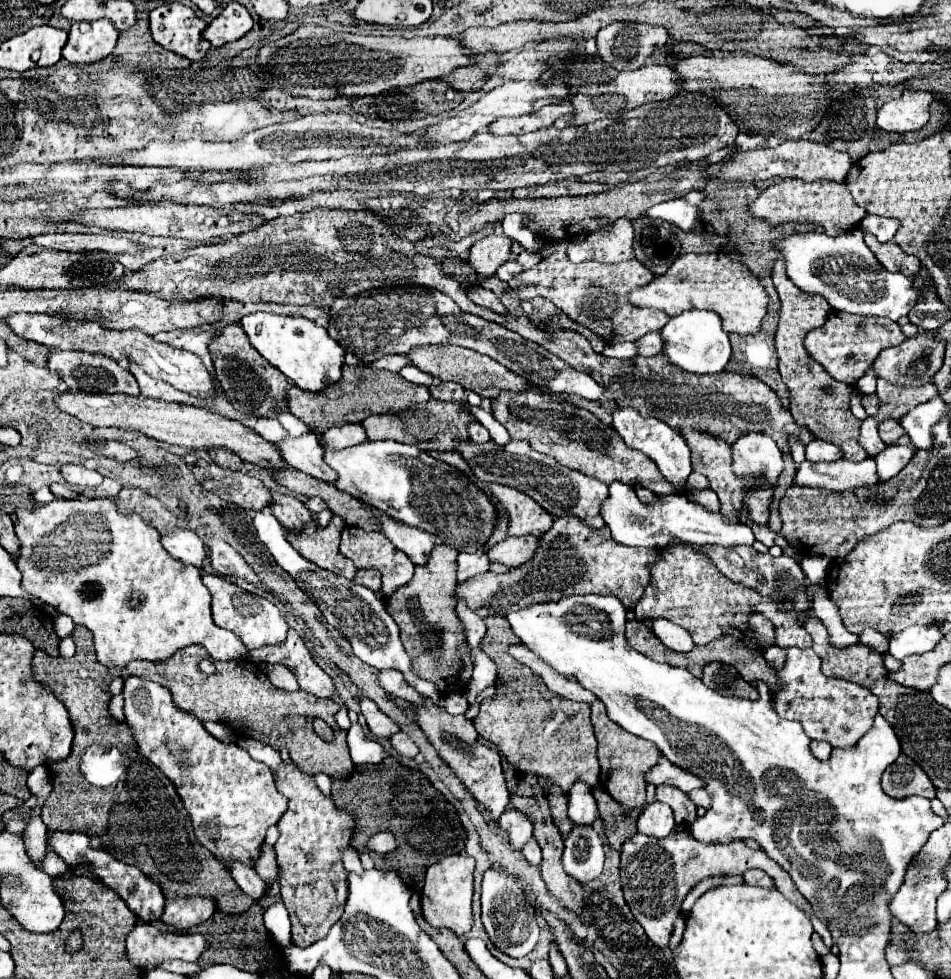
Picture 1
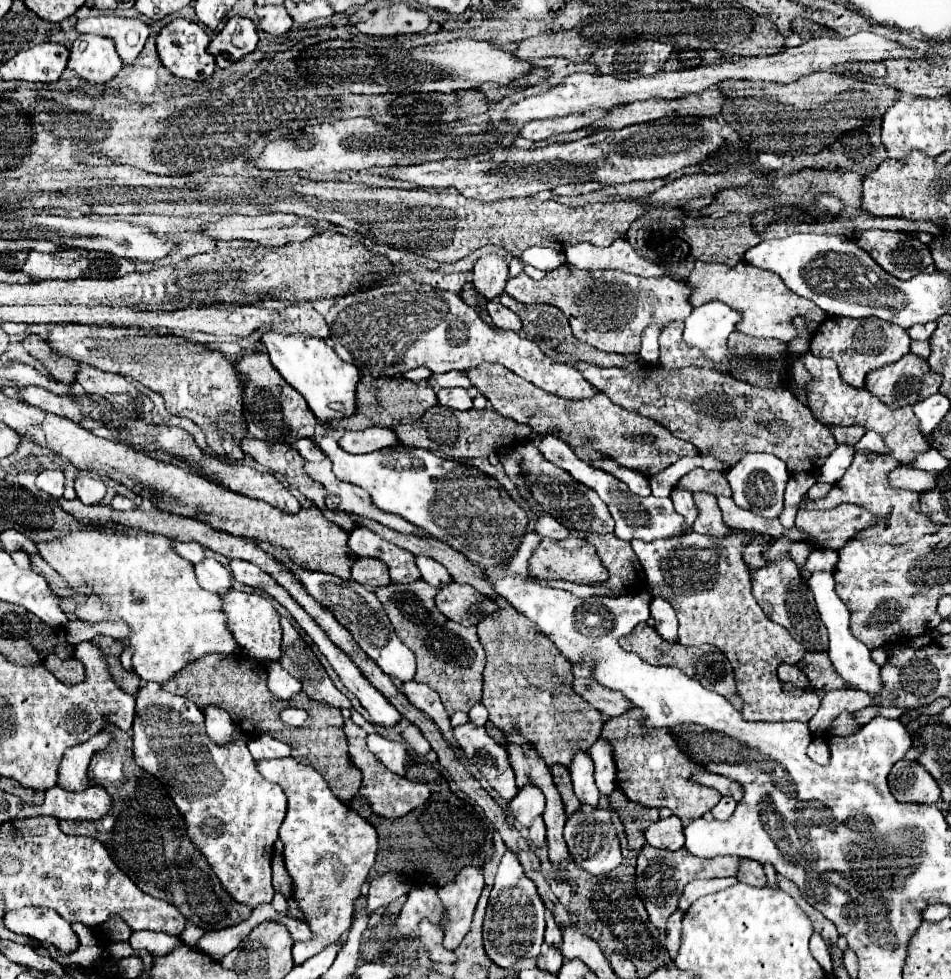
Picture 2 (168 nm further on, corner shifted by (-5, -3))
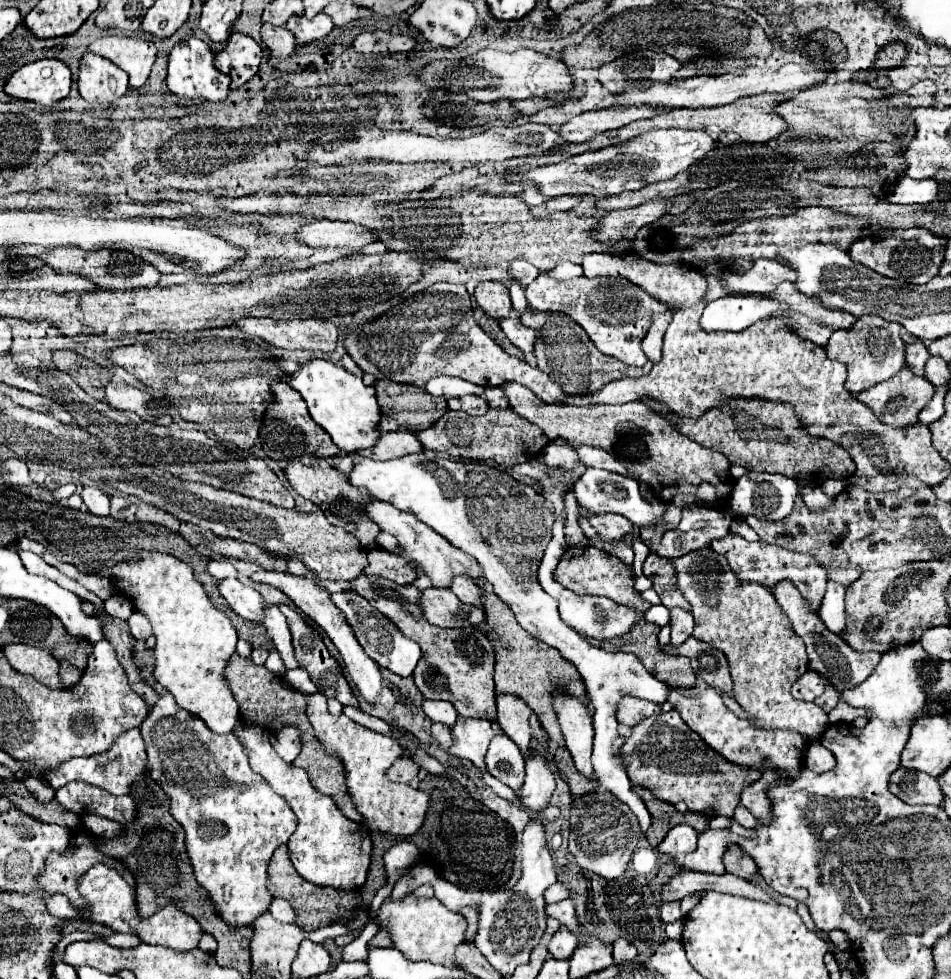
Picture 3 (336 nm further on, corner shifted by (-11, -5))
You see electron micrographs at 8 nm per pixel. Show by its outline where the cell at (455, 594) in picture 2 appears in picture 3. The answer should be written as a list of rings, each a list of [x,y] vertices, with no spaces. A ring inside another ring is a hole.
[[[424,589],[420,597],[420,609],[428,623],[444,629],[454,627],[478,627],[484,619],[480,609],[460,603],[460,599],[450,589]]]

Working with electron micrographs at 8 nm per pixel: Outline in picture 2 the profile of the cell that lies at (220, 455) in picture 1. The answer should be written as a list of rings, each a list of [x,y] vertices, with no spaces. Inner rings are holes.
[[[80,323],[54,325],[46,333],[46,343],[52,351],[78,363],[132,377],[160,393],[172,415],[188,417],[206,433],[206,441],[216,455],[244,459],[244,453],[238,447],[240,439],[246,437],[246,421],[242,417],[242,381],[236,375],[234,361],[224,359],[218,351],[210,351],[204,345],[182,337],[160,335],[156,331]]]

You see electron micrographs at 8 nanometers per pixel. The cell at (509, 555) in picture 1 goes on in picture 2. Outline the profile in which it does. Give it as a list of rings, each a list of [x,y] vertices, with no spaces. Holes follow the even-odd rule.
[[[574,535],[566,539],[542,539],[528,561],[528,573],[540,579],[564,579],[582,585],[592,585],[592,581],[606,579],[606,569],[602,569],[596,549],[592,545],[586,545],[580,537]]]

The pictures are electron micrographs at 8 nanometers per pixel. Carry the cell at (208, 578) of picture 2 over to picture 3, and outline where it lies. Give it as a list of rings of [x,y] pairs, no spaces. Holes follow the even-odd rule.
[[[224,579],[218,585],[222,597],[228,601],[228,605],[246,621],[262,623],[264,621],[264,609],[266,601],[254,587],[242,585],[238,579]]]

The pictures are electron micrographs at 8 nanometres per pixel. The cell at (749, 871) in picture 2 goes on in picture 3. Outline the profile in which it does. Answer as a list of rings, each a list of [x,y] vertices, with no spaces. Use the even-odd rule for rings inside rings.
[[[728,845],[724,857],[722,857],[722,863],[726,867],[728,873],[732,875],[738,875],[742,879],[752,879],[758,871],[756,871],[756,865],[752,861],[752,857],[748,853],[744,853],[738,845]]]

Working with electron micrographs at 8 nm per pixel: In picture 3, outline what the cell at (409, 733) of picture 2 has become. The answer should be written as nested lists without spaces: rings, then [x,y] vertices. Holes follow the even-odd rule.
[[[434,723],[432,725],[432,737],[440,745],[440,749],[448,749],[452,745],[452,729],[448,725]]]

